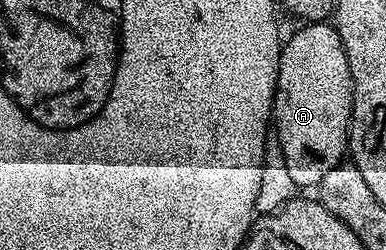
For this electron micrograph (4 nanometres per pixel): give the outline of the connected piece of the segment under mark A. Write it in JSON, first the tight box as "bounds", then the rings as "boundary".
{"bounds":[273,21,351,187],"boundary":[[[330,21],[308,22],[291,39],[282,43],[279,51],[279,75],[275,85],[273,107],[273,133],[279,137],[281,152],[285,156],[285,168],[293,176],[296,187],[318,187],[329,168],[340,165],[349,150],[351,124],[351,73],[343,41]]]}

